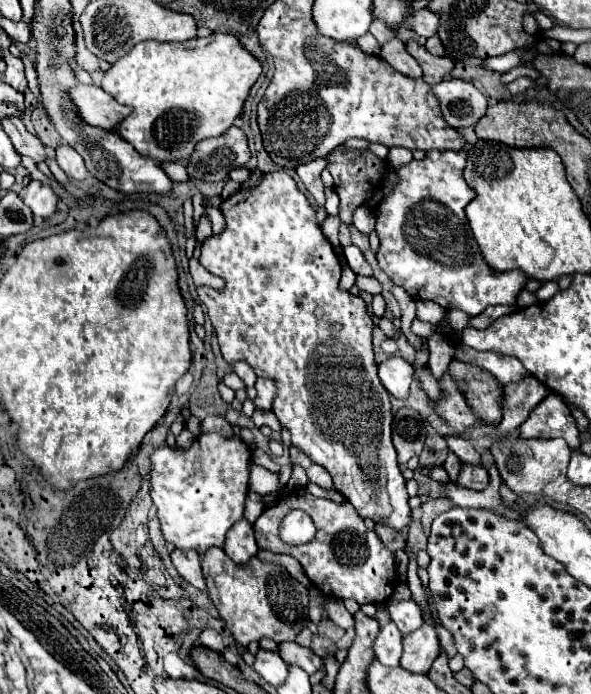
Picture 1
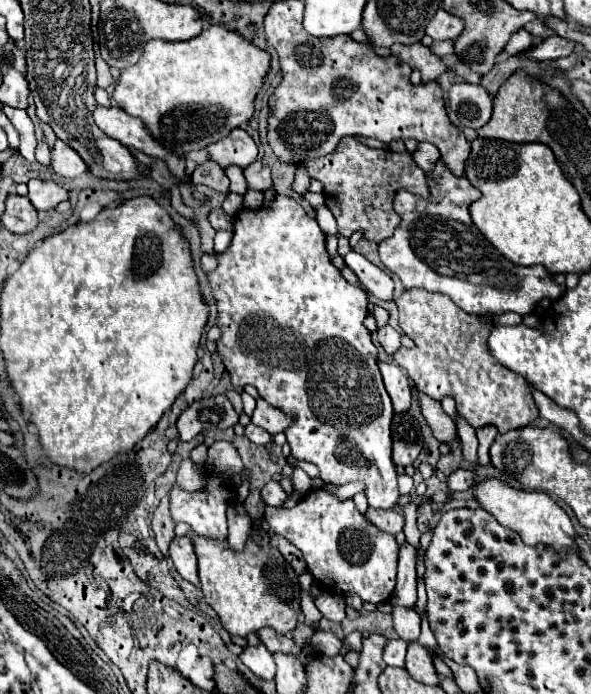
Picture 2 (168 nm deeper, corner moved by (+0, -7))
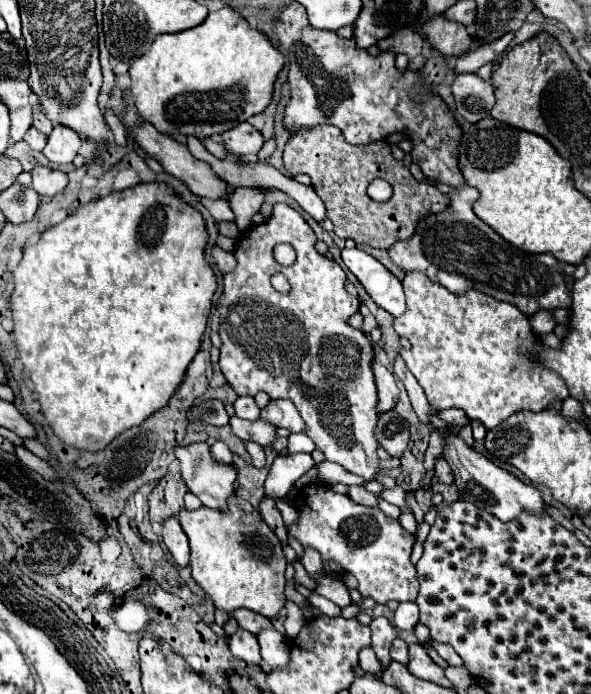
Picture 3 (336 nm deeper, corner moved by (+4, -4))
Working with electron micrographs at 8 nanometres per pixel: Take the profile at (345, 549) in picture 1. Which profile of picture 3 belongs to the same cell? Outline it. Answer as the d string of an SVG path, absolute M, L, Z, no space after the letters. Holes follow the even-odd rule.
M312 483L300 491L294 501L300 511L300 521L288 525L288 531L304 545L322 553L322 559L338 561L346 573L358 579L362 597L372 597L376 603L414 601L418 595L416 569L410 561L416 535L410 535L398 519L380 511L380 507L364 507L348 495L334 493L326 485Z

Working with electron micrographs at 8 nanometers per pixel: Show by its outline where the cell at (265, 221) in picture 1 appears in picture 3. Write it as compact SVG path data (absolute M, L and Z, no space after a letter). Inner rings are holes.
M284 203L274 205L274 211L266 223L248 227L242 233L242 241L236 247L238 267L232 273L224 275L224 293L218 301L220 309L220 363L222 373L228 385L238 395L256 395L264 391L270 399L288 399L296 405L298 413L308 425L306 435L312 437L316 449L320 449L326 459L340 463L346 471L372 481L378 473L378 455L376 447L378 441L374 437L378 411L376 411L376 385L372 377L372 343L366 335L358 329L352 329L346 319L358 311L360 301L346 293L344 281L346 273L336 261L322 257L316 249L316 235L310 225L290 207ZM278 243L290 243L296 251L296 261L290 267L282 267L274 259L274 247ZM274 273L288 275L292 285L290 293L278 293L270 277Z

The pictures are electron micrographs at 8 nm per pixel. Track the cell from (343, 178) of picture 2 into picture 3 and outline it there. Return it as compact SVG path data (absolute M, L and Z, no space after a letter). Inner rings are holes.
M332 125L296 131L284 147L284 167L292 177L296 173L306 173L312 179L312 187L324 201L326 217L334 223L334 233L340 239L354 239L358 245L364 243L384 251L388 251L392 243L410 239L420 219L444 211L450 203L450 197L430 183L416 181L404 163L392 157L386 141L350 145L340 135L340 129ZM376 177L394 187L394 195L386 203L376 203L366 195L368 183Z

